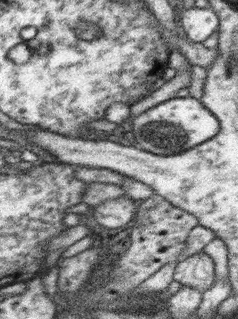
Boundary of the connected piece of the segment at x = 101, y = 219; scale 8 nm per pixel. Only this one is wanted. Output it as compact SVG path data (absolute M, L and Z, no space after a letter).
M124 195L102 202L93 209L93 216L101 226L116 229L131 225L137 208L134 199L131 201L130 197Z

